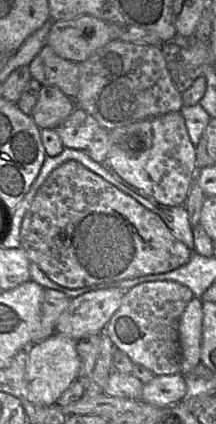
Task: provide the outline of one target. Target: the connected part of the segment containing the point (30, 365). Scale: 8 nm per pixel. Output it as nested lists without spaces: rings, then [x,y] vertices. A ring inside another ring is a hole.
[[[55,333],[39,344],[32,344],[27,350],[26,381],[28,400],[40,406],[56,404],[60,395],[78,379],[80,359],[76,350],[77,341]]]

